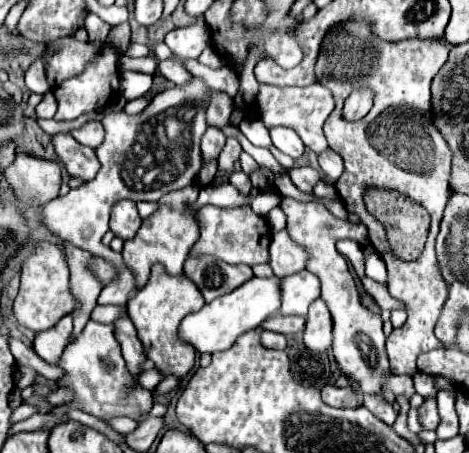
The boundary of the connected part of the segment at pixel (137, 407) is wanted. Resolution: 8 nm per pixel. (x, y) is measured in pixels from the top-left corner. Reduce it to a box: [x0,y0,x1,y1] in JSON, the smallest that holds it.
[51,319,153,421]

